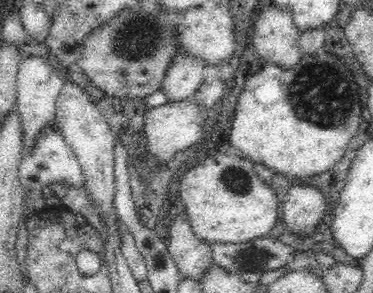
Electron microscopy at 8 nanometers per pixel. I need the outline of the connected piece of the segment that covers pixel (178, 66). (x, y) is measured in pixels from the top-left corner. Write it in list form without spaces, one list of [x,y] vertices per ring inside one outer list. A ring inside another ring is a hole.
[[[178,52],[168,66],[161,89],[169,96],[168,101],[183,101],[192,97],[204,82],[204,61]]]

